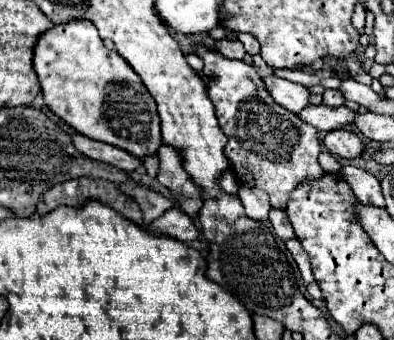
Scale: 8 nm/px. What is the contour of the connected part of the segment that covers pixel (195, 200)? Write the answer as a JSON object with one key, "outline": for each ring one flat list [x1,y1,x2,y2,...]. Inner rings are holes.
{"outline":[[164,144,158,150,158,158,160,158,160,166,156,174,158,182,172,192,180,210,193,219,202,208,202,196,196,184,192,182,192,178,182,170,182,158,178,150]]}

